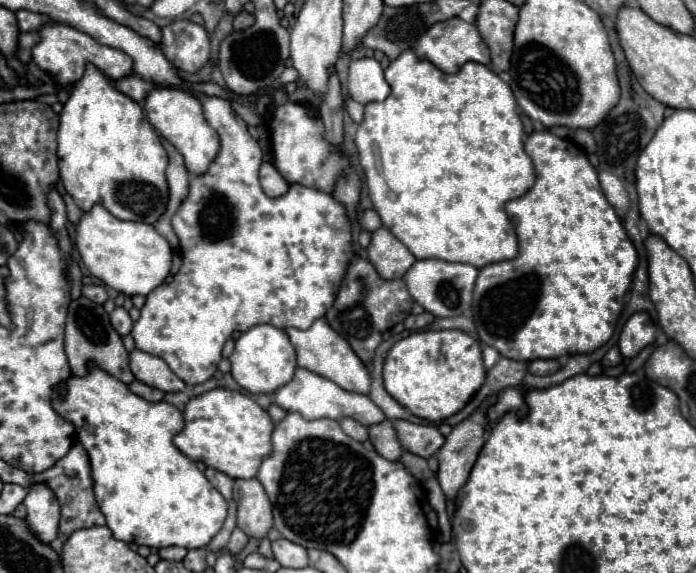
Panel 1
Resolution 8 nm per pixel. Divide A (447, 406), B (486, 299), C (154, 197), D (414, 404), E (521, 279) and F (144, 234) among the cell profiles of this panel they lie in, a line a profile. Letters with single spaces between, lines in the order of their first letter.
A D
B E
C
F

